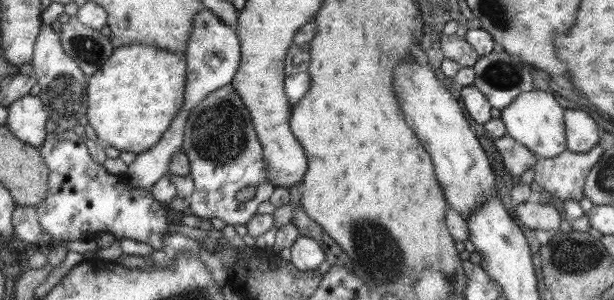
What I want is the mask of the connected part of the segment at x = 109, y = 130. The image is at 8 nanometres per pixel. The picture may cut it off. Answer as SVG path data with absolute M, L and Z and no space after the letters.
M130 44L115 48L102 66L87 79L88 124L102 145L112 146L124 152L143 153L154 146L166 132L172 118L183 106L184 85L186 84L186 58L184 53L166 52L161 48L145 44Z

